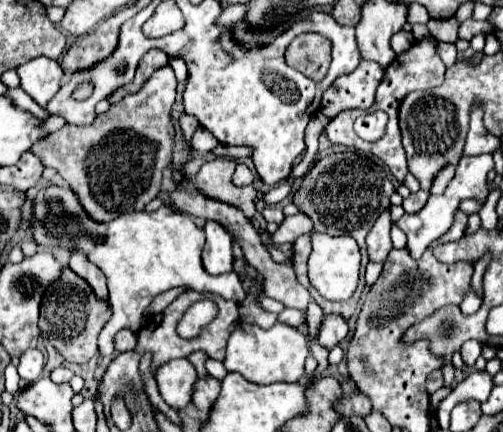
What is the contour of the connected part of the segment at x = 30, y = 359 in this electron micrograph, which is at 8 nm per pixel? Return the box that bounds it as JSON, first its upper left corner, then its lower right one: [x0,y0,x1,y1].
[19,348,43,382]

